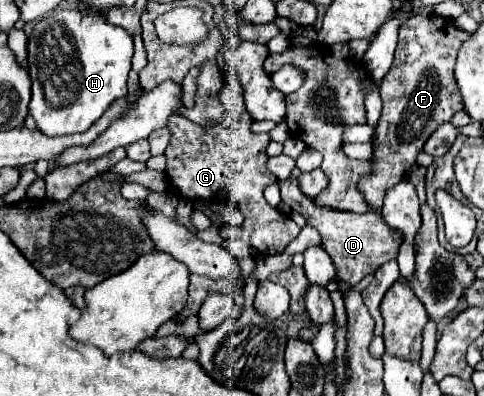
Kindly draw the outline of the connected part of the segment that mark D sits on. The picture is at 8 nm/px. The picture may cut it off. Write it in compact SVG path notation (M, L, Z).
M295 178L279 182L279 188L281 188L283 204L287 204L291 210L299 212L307 220L307 224L313 226L321 234L321 244L335 264L337 278L343 280L345 284L353 286L365 274L369 274L369 272L377 270L381 264L397 258L401 238L391 232L391 228L385 224L385 220L379 214L375 214L375 212L355 214L355 212L343 212L343 210L317 206L313 198L305 196L301 192L299 182Z

